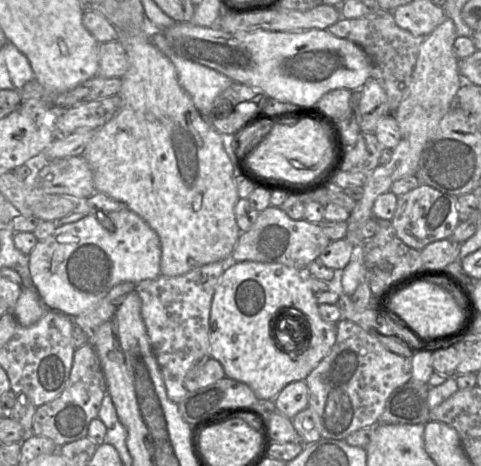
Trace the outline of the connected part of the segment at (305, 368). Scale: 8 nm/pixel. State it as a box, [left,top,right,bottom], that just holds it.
[210,261,337,400]

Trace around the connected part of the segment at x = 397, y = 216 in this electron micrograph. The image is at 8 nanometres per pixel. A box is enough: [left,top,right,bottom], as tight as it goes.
[391,184,461,250]

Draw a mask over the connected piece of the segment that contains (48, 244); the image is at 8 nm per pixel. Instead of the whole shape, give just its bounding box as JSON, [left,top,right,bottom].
[29,210,162,318]

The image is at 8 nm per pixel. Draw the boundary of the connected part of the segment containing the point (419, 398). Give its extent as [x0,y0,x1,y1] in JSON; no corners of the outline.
[378,379,430,424]

